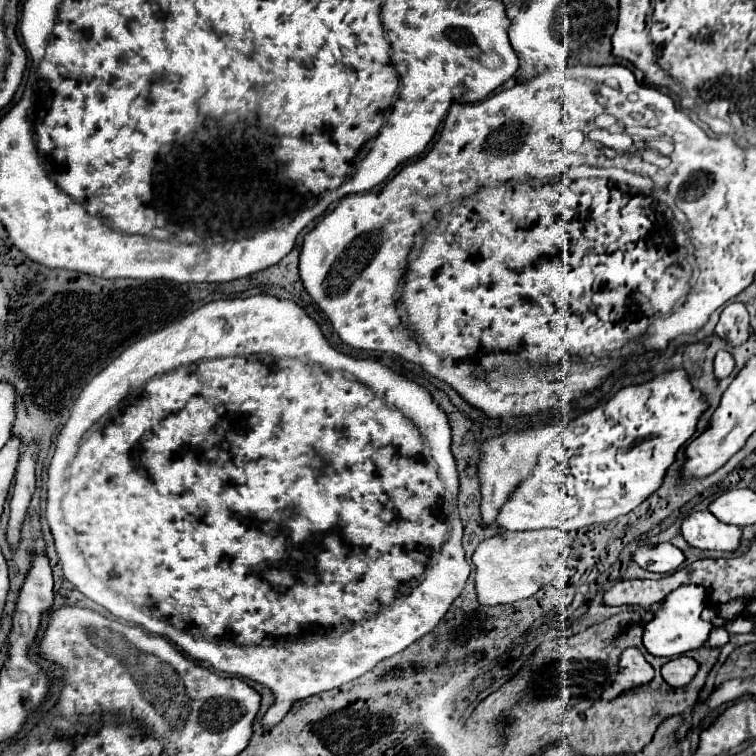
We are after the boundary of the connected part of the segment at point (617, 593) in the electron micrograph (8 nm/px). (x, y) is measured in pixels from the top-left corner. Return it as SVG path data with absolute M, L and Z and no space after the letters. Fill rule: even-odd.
M624 579L614 583L604 595L608 605L638 603L642 609L650 609L650 605L660 599L664 597L660 595L660 581L656 579Z

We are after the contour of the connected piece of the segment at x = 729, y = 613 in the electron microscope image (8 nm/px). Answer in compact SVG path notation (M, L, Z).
M730 599L728 603L720 603L718 605L718 611L724 611L724 617L734 619L734 617L738 617L742 613L744 605L746 605L744 599Z

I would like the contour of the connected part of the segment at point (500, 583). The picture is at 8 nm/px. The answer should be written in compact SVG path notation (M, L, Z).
M536 529L536 531L504 531L510 535L494 535L484 539L472 561L476 565L476 593L482 605L512 603L532 597L542 585L550 583L560 565L566 565L570 555L570 533L560 529Z

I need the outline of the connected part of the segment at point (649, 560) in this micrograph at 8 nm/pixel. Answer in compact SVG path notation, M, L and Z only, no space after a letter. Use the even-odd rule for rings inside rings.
M660 543L658 547L640 547L636 549L632 557L642 569L648 569L652 573L670 573L676 571L686 555L672 543Z

